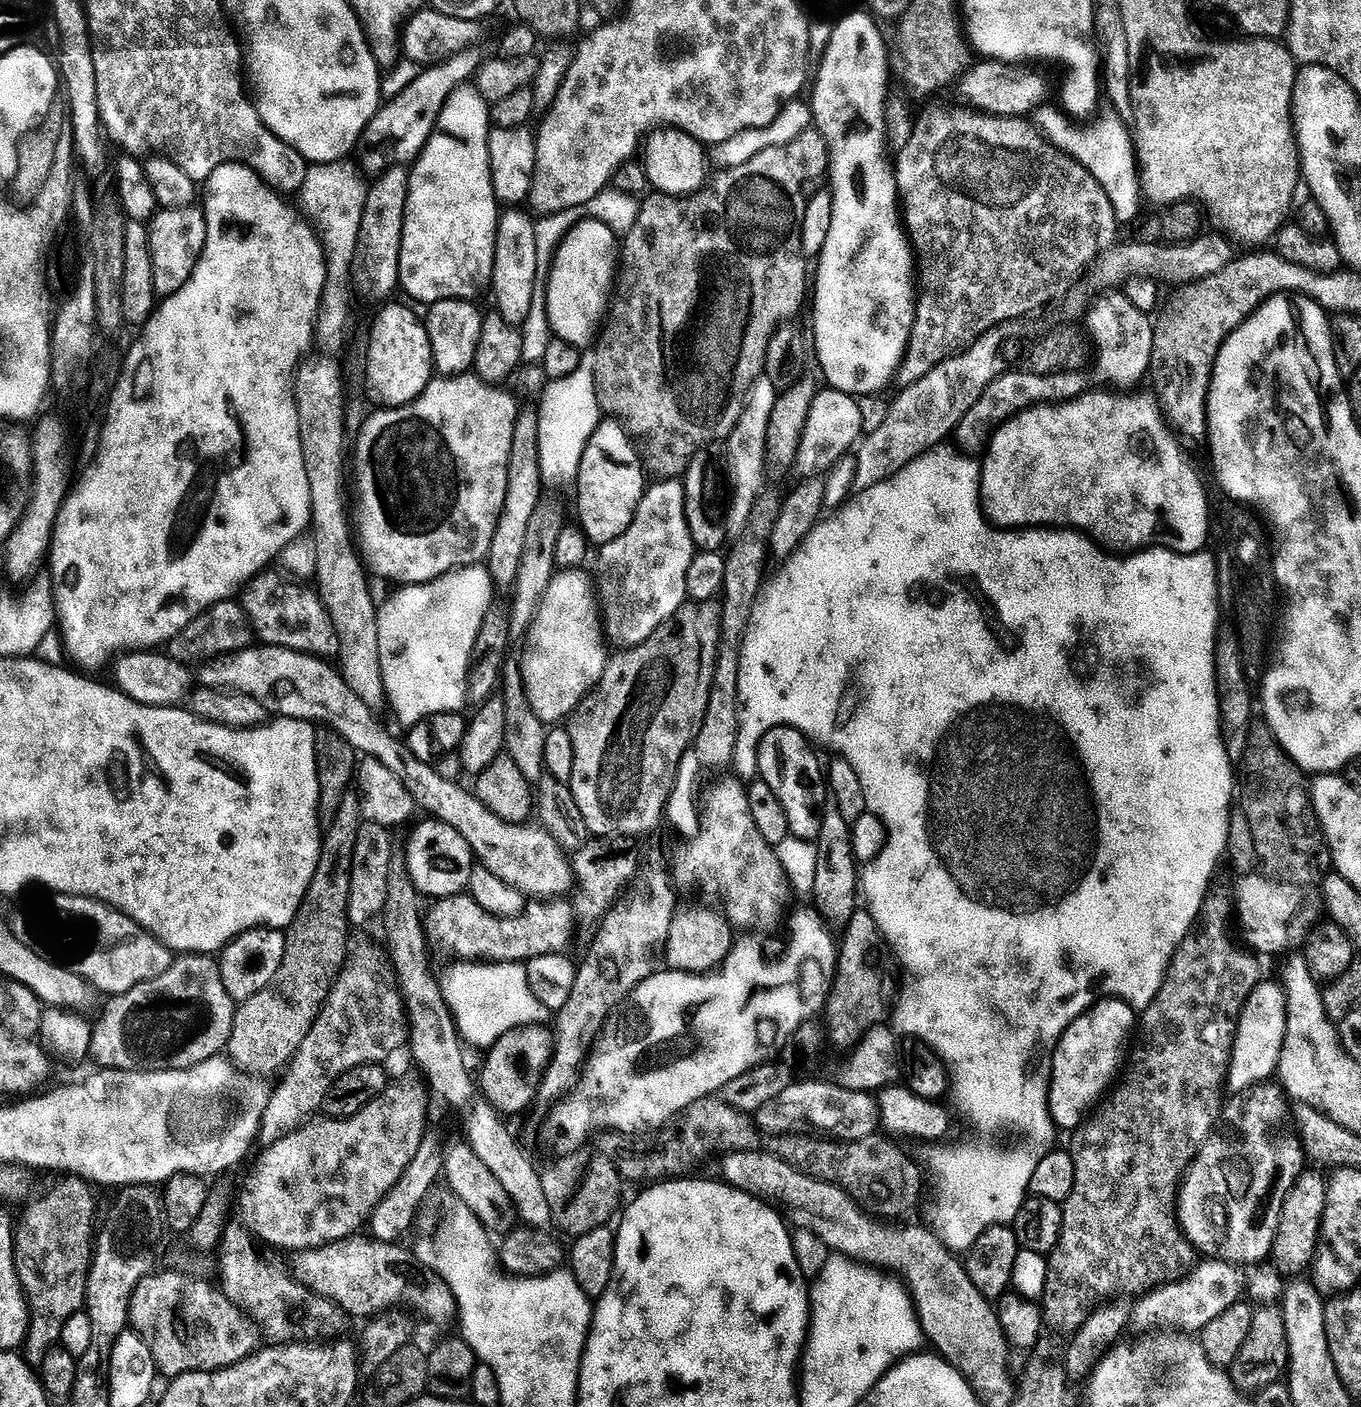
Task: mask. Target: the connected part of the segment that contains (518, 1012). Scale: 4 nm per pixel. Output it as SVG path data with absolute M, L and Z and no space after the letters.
M458 962L452 967L448 982L444 984L444 997L453 1011L461 1039L469 1047L488 1050L506 1032L518 1026L549 1021L547 1010L532 994L525 965L515 962Z

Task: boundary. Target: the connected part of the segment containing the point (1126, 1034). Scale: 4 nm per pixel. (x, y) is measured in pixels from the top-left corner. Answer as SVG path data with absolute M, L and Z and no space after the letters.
M1124 998L1097 999L1087 1012L1064 1031L1064 1037L1056 1045L1056 1053L1052 1056L1052 1082L1048 1090L1048 1103L1051 1115L1061 1129L1079 1129L1085 1117L1117 1083L1138 1028L1138 1012L1131 1006L1133 1007Z

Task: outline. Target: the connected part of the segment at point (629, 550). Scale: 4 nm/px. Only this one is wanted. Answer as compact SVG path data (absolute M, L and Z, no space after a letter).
M664 480L661 484L653 483L640 503L632 525L609 540L612 541L600 552L600 576L604 579L602 616L606 621L607 639L612 639L617 644L615 647L621 650L637 647L656 635L689 599L692 563L696 561L698 547L692 524L688 521L688 492L683 482Z

